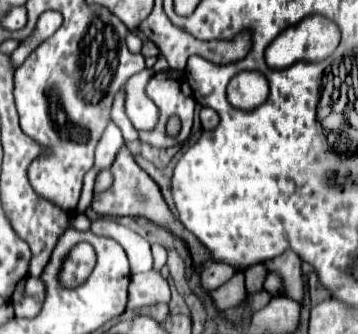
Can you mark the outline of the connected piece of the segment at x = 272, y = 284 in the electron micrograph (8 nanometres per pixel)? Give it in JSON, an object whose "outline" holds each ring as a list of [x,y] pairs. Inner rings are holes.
{"outline":[[[269,272],[267,274],[267,278],[265,278],[265,286],[263,286],[271,296],[273,294],[283,294],[285,290],[283,290],[283,282],[281,282],[281,278],[277,278],[277,274],[273,274],[273,272]]]}

